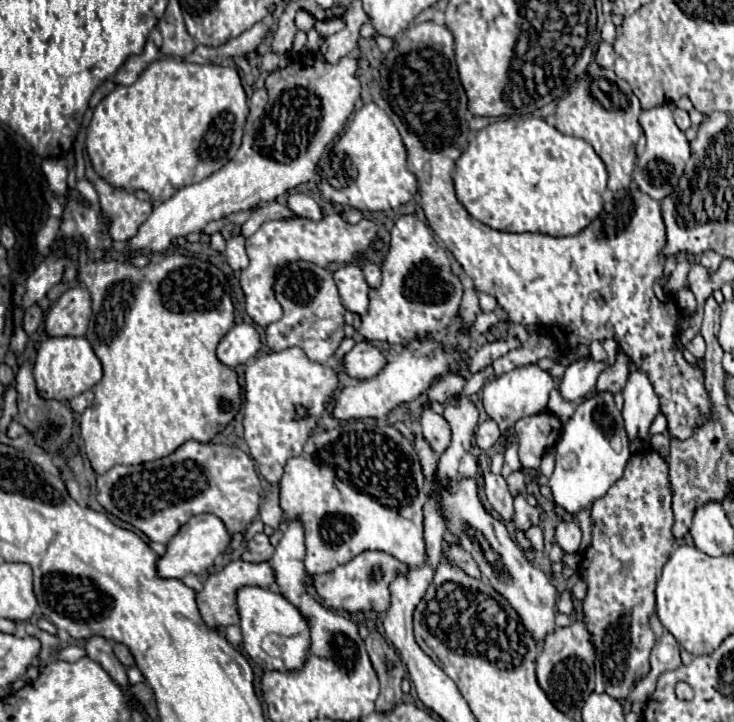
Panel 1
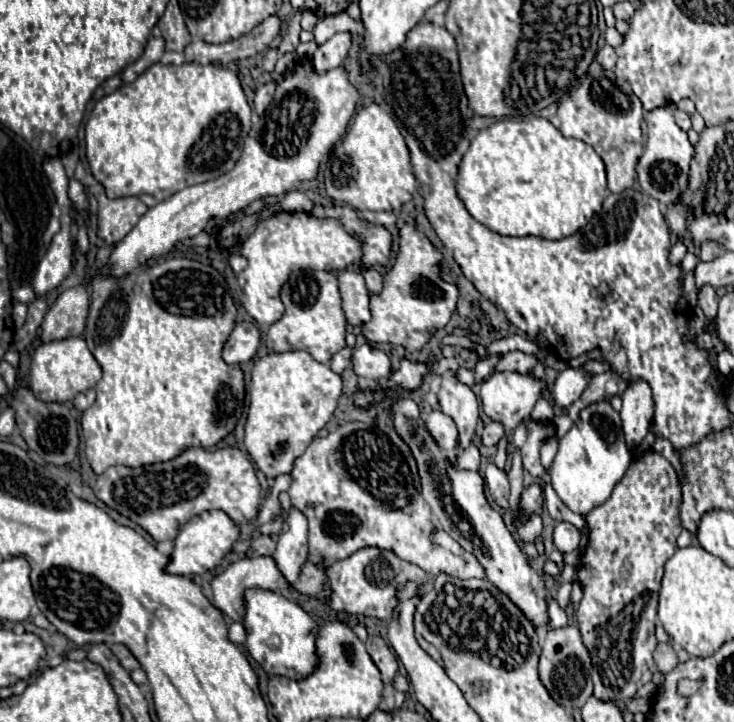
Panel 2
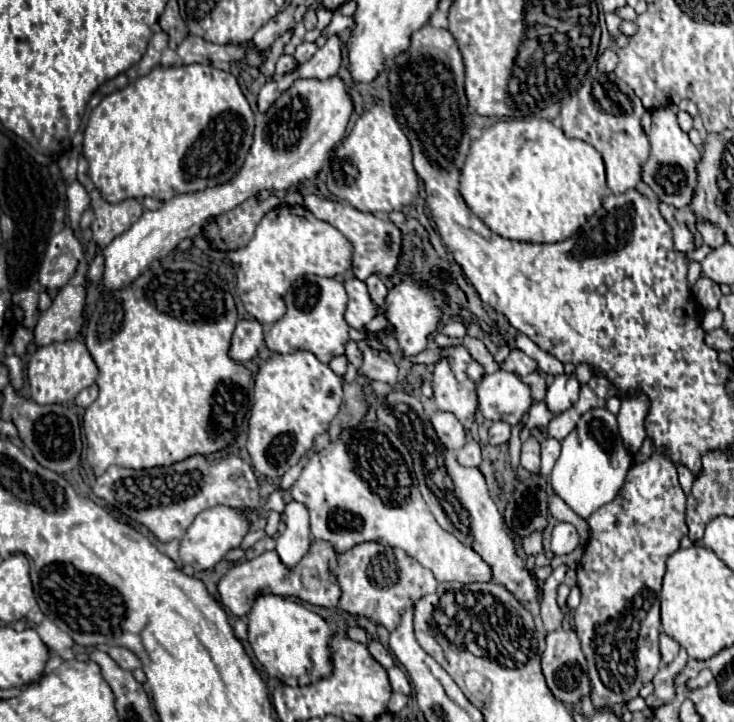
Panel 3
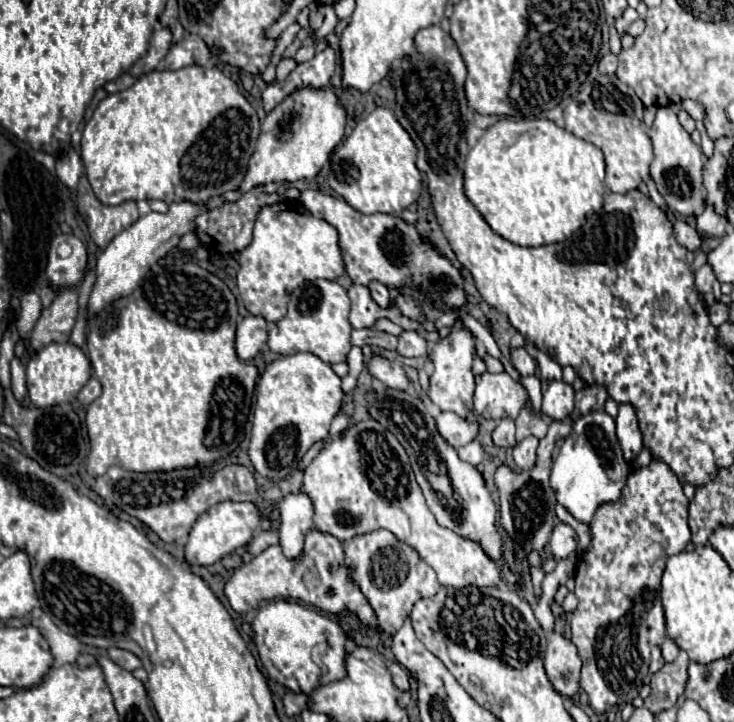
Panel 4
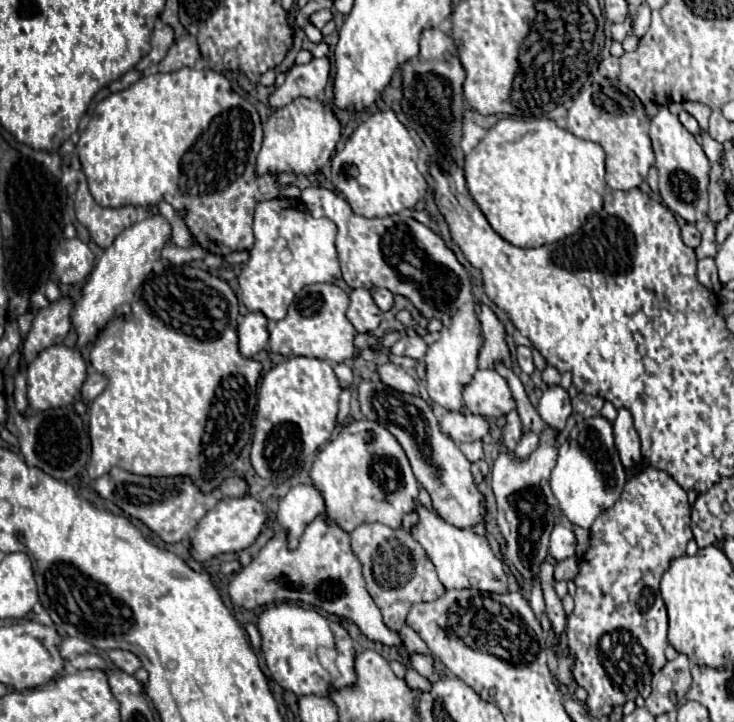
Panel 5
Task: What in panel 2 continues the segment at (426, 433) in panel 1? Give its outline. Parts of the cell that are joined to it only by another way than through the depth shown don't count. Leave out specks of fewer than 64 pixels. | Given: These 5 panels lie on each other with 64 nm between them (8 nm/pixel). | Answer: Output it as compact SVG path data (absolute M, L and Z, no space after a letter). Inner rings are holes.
M430 412L426 416L426 426L428 426L428 432L432 434L432 438L436 440L436 444L446 450L446 452L452 452L456 448L456 442L458 442L458 430L456 430L456 424L452 422L452 418L448 418L446 414L442 412Z

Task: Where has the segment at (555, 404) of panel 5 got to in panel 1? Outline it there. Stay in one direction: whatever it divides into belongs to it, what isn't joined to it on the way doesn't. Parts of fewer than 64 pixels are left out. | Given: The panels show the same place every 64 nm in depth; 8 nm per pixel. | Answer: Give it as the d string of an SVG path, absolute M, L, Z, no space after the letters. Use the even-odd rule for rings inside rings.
M582 358L582 360L570 364L558 386L564 400L580 402L588 394L592 394L596 388L596 380L606 370L606 366L608 366L608 362L600 362L600 360L592 360L592 358Z

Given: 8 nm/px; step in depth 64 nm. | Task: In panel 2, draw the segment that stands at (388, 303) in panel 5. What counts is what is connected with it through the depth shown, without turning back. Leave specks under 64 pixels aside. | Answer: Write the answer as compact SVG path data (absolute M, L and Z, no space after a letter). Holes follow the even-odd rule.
M366 268L366 270L364 270L364 278L366 278L366 286L368 286L368 290L370 290L372 294L378 294L378 292L382 290L382 276L380 276L378 270Z

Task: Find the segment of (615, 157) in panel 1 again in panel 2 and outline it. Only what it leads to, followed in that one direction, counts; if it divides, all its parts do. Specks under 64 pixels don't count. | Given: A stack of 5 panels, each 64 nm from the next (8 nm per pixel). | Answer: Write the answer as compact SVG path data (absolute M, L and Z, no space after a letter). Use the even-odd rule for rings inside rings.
M588 74L568 96L560 100L560 132L568 138L578 138L590 144L606 164L610 192L622 192L634 184L634 168L642 154L642 104L638 98L628 98L626 94L620 96L620 92L618 96L614 96L614 90L604 90L596 86L596 78Z

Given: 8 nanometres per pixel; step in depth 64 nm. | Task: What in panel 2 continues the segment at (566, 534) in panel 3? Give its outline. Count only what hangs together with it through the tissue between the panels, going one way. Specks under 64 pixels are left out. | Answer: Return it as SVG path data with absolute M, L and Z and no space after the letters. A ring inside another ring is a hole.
M558 522L554 528L554 546L562 552L574 552L580 544L580 530L568 522Z

